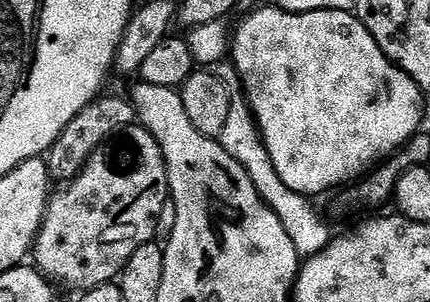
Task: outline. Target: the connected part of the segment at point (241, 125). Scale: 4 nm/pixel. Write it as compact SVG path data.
M232 93L229 117L225 120L225 128L221 128L217 140L225 148L225 152L229 152L229 156L233 156L233 160L237 160L237 164L241 164L245 172L249 172L249 180L253 180L265 205L275 213L277 220L281 220L281 224L285 224L285 232L289 232L289 240L293 240L293 248L297 248L300 259L306 260L314 254L320 254L331 242L333 231L327 227L326 220L311 207L312 199L308 195L293 192L293 188L289 188L285 180L277 176L277 168L273 168L273 160L259 134L259 126L255 122L250 104L247 103L246 94Z

